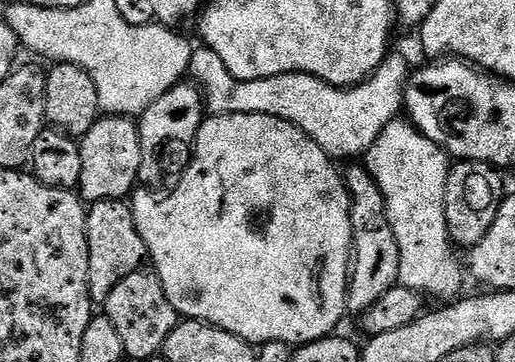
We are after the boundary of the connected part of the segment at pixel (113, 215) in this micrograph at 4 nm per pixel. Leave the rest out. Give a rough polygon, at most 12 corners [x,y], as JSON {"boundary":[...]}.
{"boundary":[[124,200],[87,209],[89,294],[103,303],[147,265]]}

